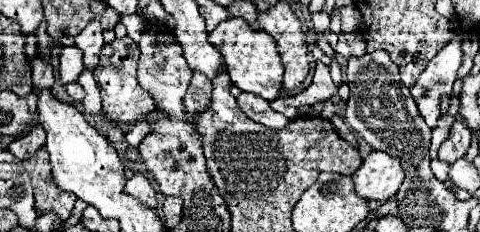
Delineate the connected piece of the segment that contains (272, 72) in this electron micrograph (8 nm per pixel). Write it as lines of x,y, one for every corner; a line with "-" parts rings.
231,16
231,18
223,20
213,32
209,32
209,40
223,54
225,64
227,64
227,74
239,90
259,94
269,102
279,96
283,64
281,64
281,58
277,52
277,44
267,32
253,30
247,22
243,22
243,18

